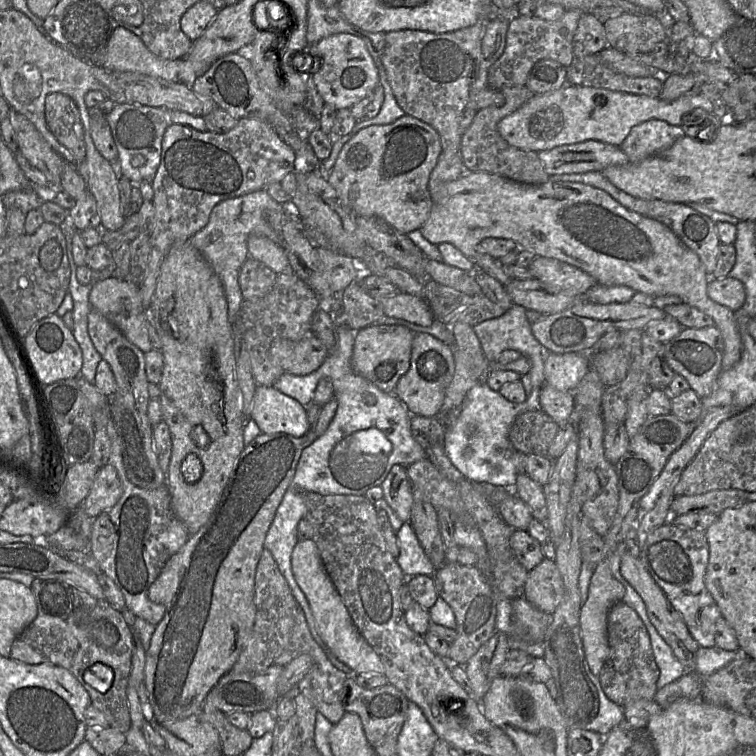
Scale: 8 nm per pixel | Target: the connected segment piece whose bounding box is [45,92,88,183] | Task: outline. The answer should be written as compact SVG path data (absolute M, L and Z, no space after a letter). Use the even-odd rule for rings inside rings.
M54 92L46 97L45 101L45 117L48 127L54 137L65 147L67 147L73 155L73 163L77 172L87 183L88 172L85 164L85 143L83 134L83 125L80 118L79 110L75 102L67 95L60 92Z

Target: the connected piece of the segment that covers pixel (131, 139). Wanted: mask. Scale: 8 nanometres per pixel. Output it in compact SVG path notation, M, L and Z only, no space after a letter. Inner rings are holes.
M139 103L116 104L106 117L118 152L118 158L110 162L116 176L128 178L132 185L152 181L160 163L163 136L170 124L167 110ZM135 155L143 156L143 165L139 167L131 165L131 159Z

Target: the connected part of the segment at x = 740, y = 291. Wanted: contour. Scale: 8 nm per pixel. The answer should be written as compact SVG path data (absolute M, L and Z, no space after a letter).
M726 277L711 278L707 286L708 297L714 302L739 313L745 302L745 288L741 281Z

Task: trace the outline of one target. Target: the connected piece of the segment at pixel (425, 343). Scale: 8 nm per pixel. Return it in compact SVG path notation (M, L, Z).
M417 332L411 349L410 367L400 377L394 395L404 404L412 416L436 417L440 411L446 390L455 372L454 347L435 338L433 335Z

